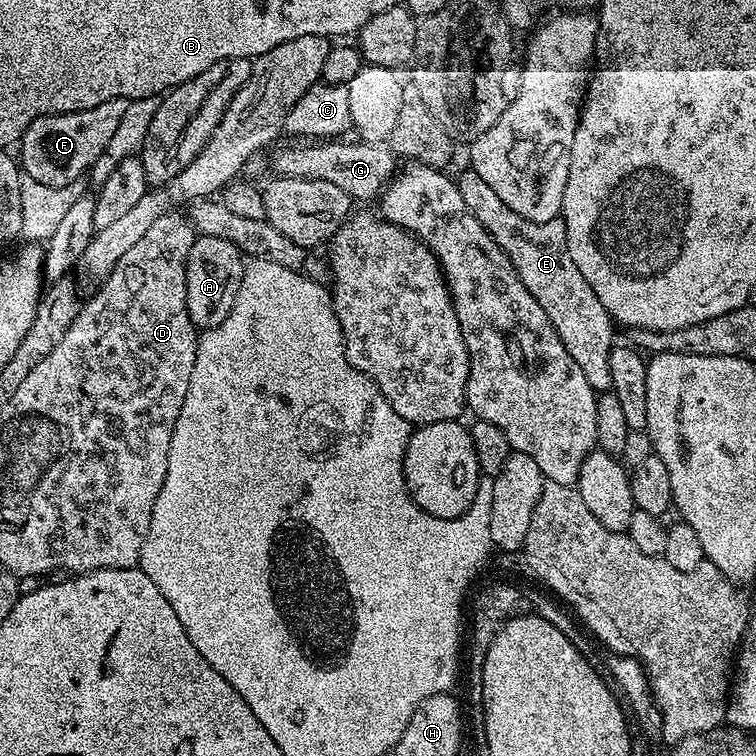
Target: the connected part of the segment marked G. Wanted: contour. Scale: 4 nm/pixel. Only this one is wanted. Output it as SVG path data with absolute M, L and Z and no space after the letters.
M300 142L297 148L284 148L272 158L273 173L286 178L325 180L352 197L353 201L375 201L398 171L398 157L384 144L344 144L348 142Z

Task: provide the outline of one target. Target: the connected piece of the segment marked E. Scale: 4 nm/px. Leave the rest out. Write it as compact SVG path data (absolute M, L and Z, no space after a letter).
M465 170L458 176L460 193L470 209L470 214L482 222L482 226L498 242L498 246L510 258L518 278L522 278L522 286L534 294L534 302L546 310L546 318L550 318L550 326L562 338L562 346L566 346L566 354L578 362L582 374L586 374L586 382L596 393L610 392L612 379L610 378L610 354L614 347L612 341L612 328L614 321L612 316L598 302L598 294L590 290L590 282L582 278L582 270L574 266L574 258L570 258L568 239L566 238L566 226L563 219L557 218L550 222L530 222L522 218L498 193L485 182L478 178L478 174L471 170Z

